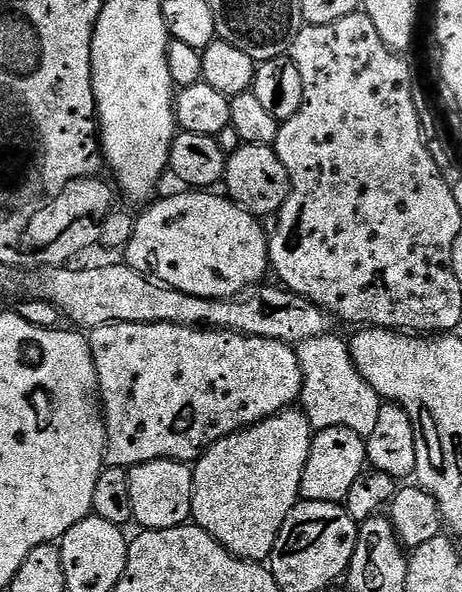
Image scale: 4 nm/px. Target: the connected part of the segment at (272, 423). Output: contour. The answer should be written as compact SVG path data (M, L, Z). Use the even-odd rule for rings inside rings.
M290 408L220 438L193 466L192 521L202 526L219 545L227 548L235 557L264 563L275 548L275 540L287 516L301 498L303 468L311 452L314 433L307 415L300 409Z

